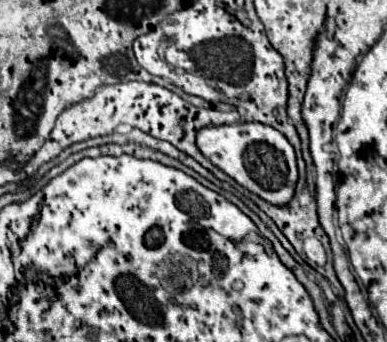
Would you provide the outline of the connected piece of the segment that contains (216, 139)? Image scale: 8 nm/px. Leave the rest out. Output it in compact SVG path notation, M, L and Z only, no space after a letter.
M233 123L221 127L201 129L197 135L197 147L201 153L223 173L235 179L239 185L259 195L271 205L287 205L293 199L299 179L295 149L287 137L263 123Z

